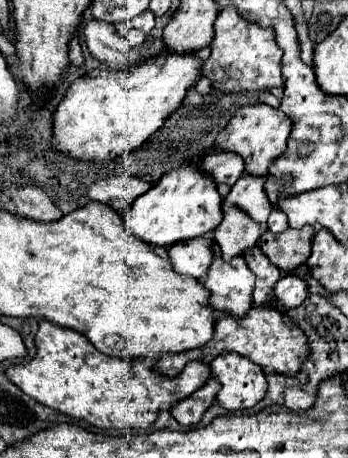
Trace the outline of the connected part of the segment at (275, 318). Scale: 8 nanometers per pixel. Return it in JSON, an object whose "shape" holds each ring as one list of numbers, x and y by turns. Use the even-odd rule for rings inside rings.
{"shape":[[254,305,244,317,234,317,230,313,222,313,216,319,214,325,214,337,208,341,204,347,166,355,166,375,178,375,188,361,204,361,210,363,216,355,226,353,226,351,236,351,250,361,254,361,260,367,272,367,276,373,284,375,296,375,308,355,308,345,306,345,306,335,288,319,288,315,272,309,272,307,262,307]]}

